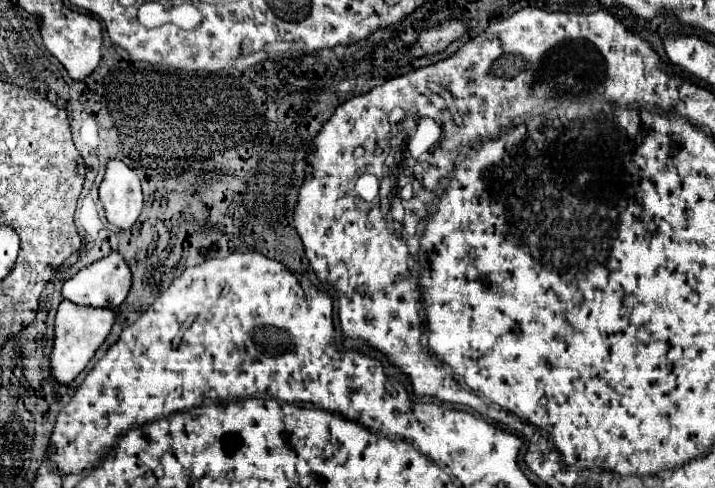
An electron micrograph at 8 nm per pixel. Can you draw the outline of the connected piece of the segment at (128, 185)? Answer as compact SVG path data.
M112 159L106 165L106 175L100 183L100 201L106 219L118 229L130 229L142 211L140 179L120 159Z

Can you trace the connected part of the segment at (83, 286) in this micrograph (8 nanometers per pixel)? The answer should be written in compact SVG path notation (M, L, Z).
M112 251L108 257L102 257L100 261L80 269L72 279L68 279L62 287L64 299L78 303L78 305L90 305L90 307L118 307L124 303L132 287L132 273L126 265L124 257L118 251Z

